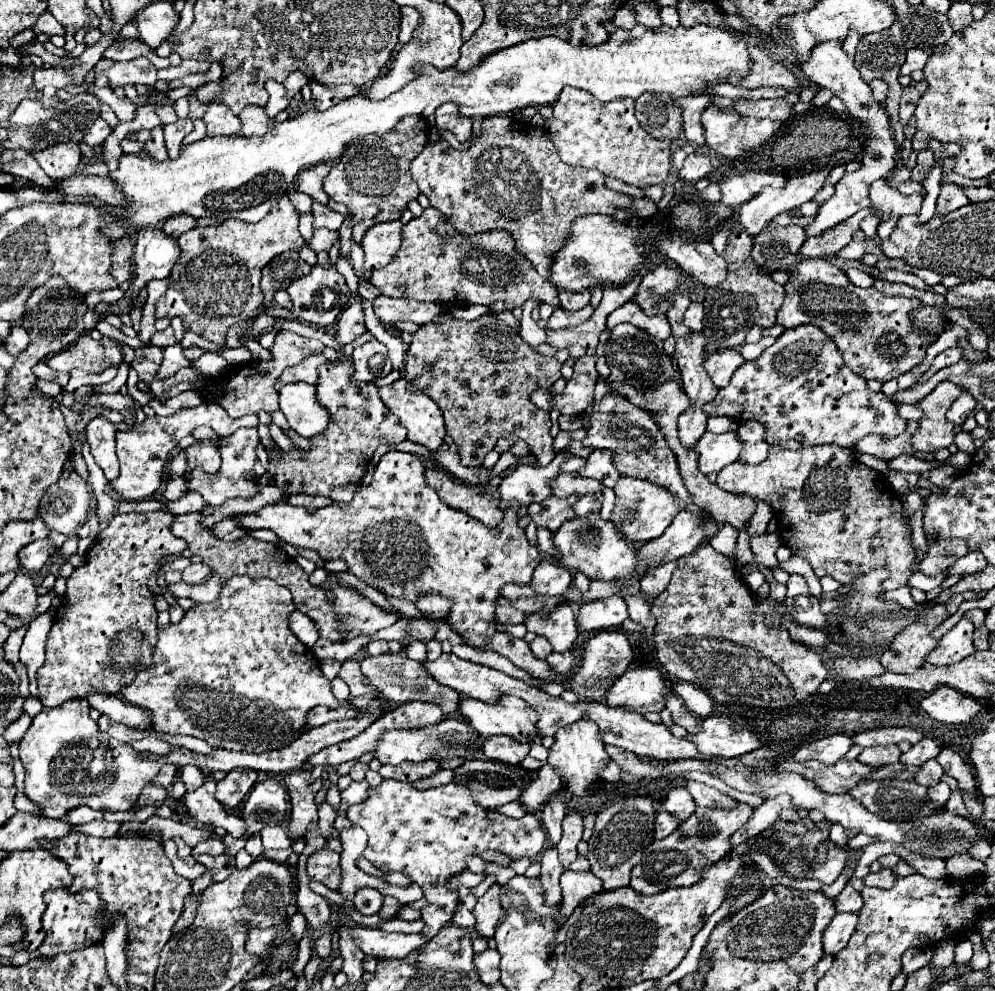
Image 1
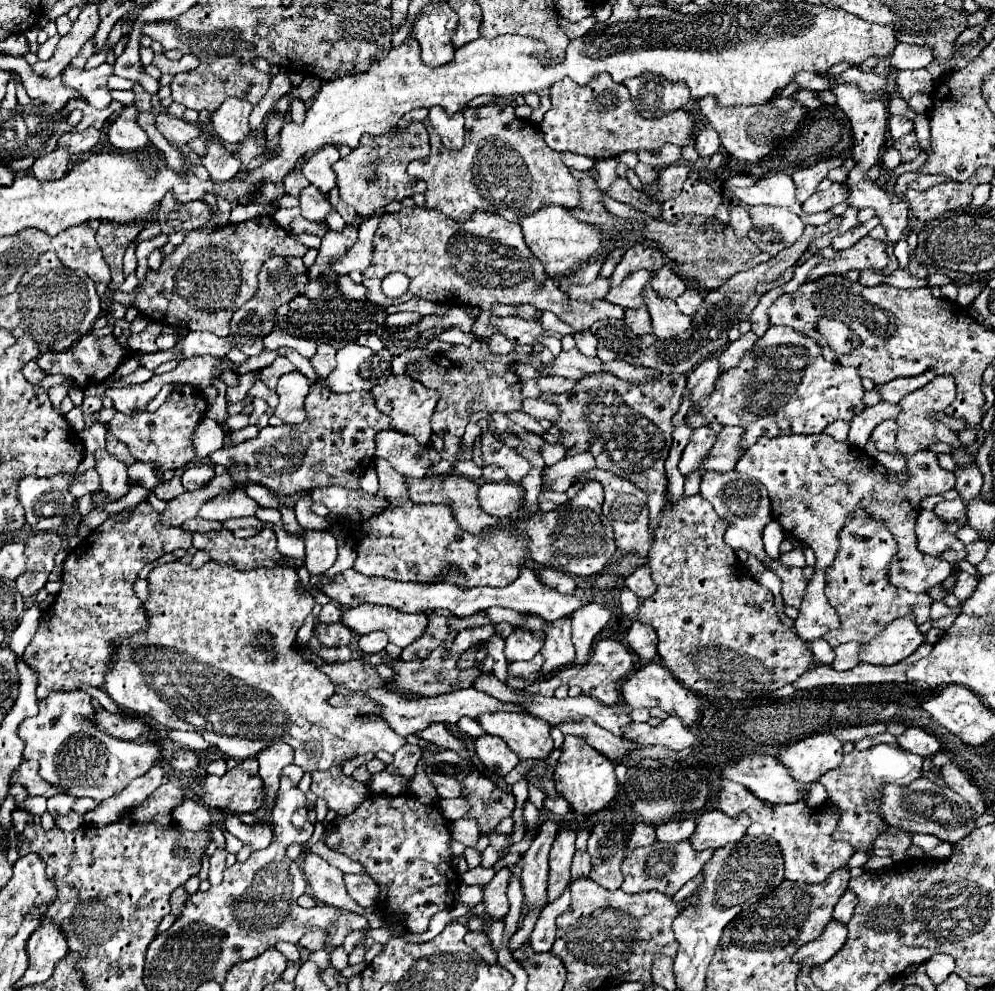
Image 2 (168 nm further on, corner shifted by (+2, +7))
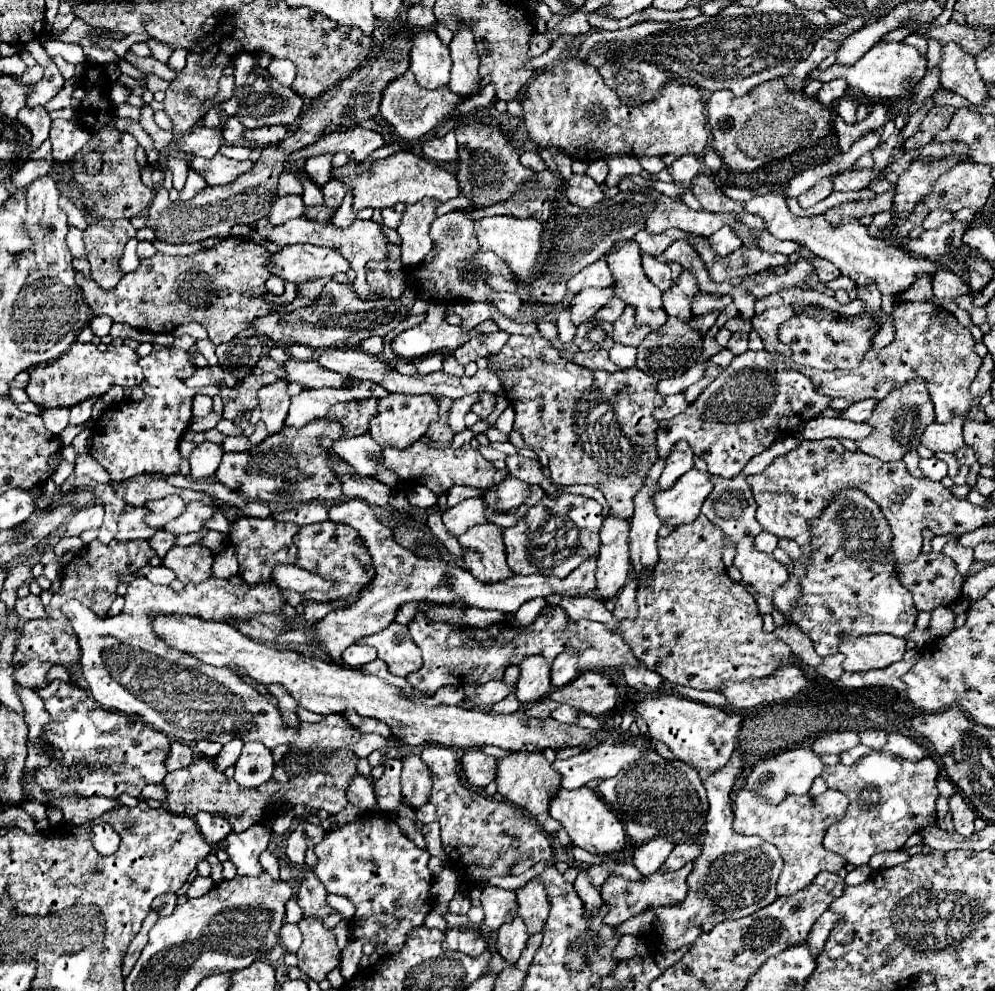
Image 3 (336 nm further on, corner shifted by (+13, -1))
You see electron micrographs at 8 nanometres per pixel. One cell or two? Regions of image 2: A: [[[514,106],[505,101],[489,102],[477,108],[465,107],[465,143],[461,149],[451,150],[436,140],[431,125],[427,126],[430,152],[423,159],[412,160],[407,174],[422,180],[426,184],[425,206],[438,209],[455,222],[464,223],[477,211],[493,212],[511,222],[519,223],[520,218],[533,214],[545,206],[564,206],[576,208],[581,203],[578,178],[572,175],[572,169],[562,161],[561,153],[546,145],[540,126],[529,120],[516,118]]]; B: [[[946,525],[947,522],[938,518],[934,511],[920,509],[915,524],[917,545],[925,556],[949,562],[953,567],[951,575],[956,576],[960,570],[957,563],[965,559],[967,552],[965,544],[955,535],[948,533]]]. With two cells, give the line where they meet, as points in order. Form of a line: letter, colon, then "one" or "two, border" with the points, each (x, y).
A: one
B: one

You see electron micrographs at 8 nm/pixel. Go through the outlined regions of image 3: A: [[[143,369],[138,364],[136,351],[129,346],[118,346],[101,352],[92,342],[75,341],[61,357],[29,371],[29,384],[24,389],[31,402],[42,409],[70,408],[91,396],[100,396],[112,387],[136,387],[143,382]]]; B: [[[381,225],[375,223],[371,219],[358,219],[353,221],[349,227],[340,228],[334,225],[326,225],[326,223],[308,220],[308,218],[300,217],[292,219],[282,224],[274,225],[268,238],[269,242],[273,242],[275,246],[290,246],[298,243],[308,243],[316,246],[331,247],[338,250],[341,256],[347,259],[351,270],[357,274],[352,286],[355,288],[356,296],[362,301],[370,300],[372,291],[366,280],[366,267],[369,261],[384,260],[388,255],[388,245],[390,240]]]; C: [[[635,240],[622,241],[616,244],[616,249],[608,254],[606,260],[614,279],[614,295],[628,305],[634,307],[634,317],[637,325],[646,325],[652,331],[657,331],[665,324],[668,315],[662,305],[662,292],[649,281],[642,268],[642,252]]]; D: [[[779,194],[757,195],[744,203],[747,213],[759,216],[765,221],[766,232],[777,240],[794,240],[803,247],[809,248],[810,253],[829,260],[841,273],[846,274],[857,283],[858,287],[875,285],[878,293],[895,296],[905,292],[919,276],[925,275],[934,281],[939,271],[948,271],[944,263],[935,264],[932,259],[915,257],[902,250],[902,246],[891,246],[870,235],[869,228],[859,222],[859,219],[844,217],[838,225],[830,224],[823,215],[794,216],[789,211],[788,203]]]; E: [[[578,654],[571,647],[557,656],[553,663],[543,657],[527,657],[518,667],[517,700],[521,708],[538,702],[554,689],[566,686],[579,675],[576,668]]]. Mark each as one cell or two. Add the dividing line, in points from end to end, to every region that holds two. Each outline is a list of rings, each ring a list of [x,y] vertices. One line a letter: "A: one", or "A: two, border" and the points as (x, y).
A: one
B: one
C: one
D: one
E: two, border (550, 663), (549, 683), (554, 688)

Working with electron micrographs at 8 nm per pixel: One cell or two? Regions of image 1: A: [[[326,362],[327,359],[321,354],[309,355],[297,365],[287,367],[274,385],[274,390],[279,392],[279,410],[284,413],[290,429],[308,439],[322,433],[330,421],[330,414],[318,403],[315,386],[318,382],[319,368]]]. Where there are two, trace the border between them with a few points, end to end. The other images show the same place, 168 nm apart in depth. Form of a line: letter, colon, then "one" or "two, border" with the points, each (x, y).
A: two, border (314, 385), (305, 381), (289, 382), (279, 391)

